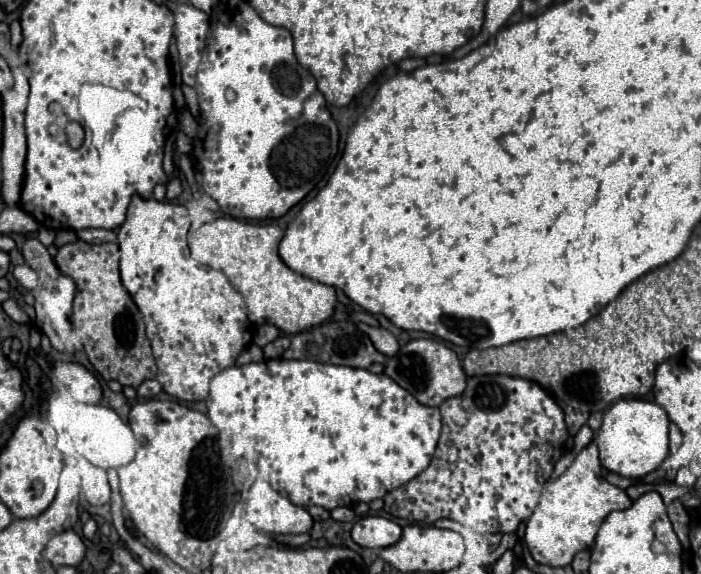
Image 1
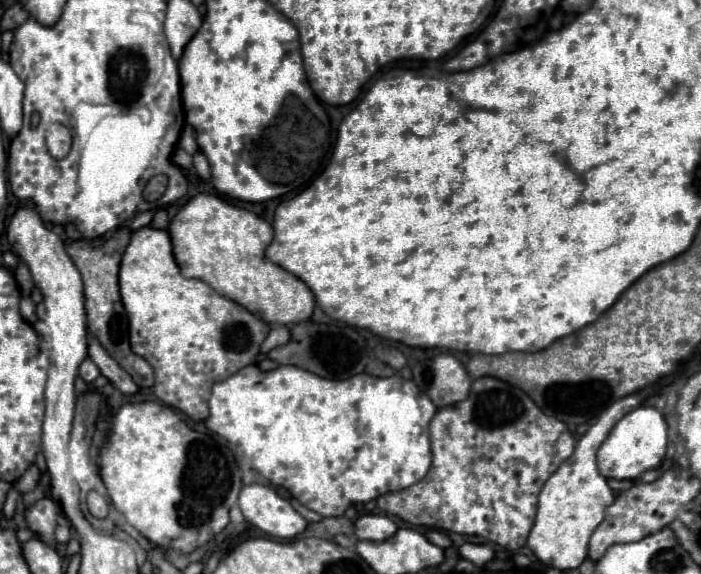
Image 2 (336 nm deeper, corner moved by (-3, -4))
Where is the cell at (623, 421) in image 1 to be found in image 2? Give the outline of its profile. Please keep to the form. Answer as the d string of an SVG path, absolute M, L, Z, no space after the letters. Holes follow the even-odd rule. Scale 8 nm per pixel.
M641 404L639 408L625 414L609 432L607 440L601 444L597 452L597 466L605 478L625 480L639 478L643 472L657 468L667 452L667 422L665 416L653 408Z

